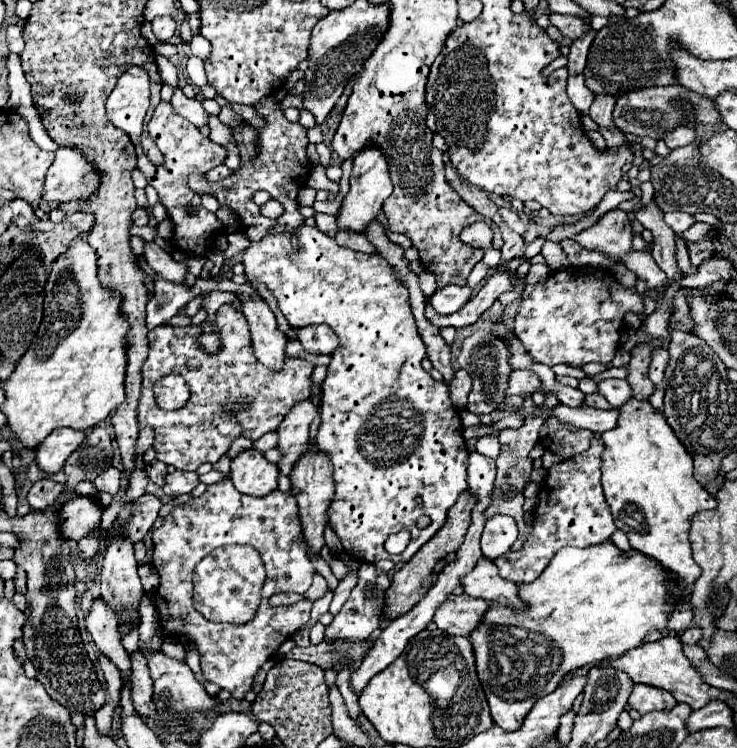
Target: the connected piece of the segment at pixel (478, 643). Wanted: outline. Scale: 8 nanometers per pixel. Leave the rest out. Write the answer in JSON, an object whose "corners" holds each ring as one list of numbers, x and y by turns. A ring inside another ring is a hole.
{"corners":[[604,542,586,548,562,548,562,552,558,552,558,556,554,556,554,560,546,566,546,572,542,572,534,584,524,584,518,592,520,598,530,604,528,612,510,612,500,604,492,604,480,626,470,636,476,654,478,678,486,692,492,720,506,732,518,730,526,712,534,706,534,700,554,692,570,670,602,662,608,656,618,658,642,644,646,634,652,630,666,636,668,616,680,604,682,598,676,596,682,596,684,586,666,572,658,560,644,556,634,548,624,552,612,542]]}

